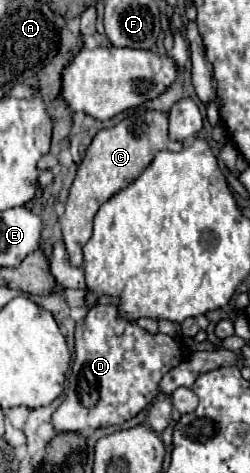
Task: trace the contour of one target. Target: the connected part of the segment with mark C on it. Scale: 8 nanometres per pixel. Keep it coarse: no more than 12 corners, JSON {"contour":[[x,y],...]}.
{"contour":[[168,114],[128,116],[94,136],[60,218],[72,266],[92,218],[168,138]]}

